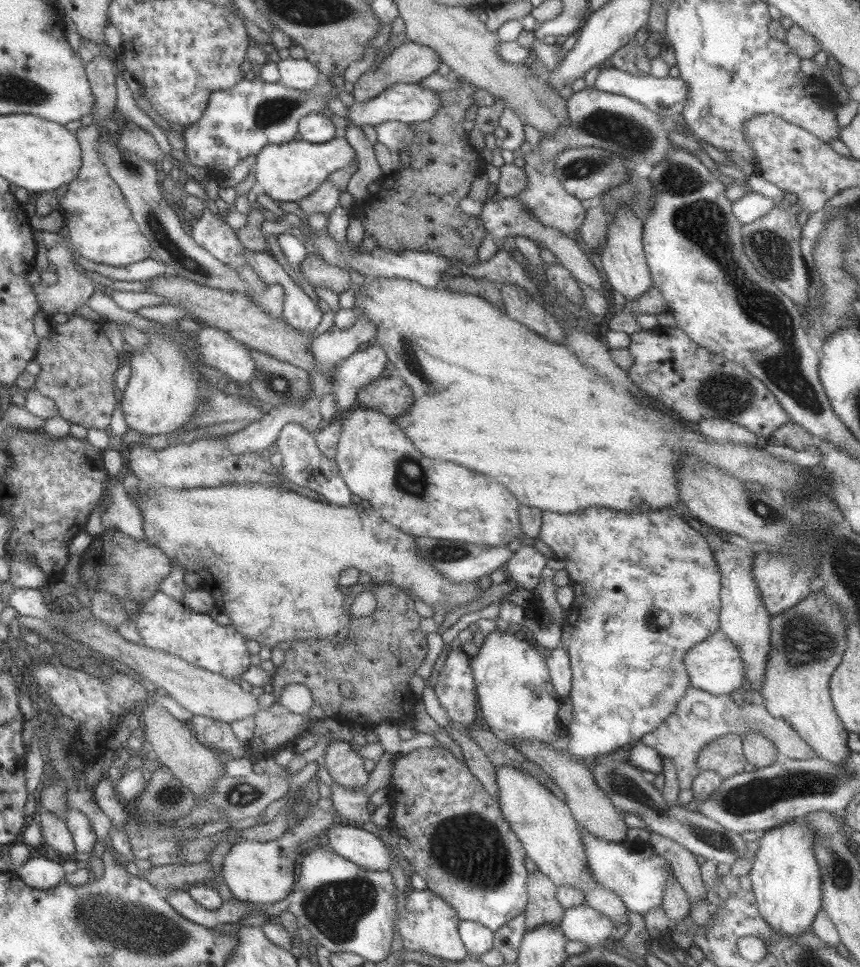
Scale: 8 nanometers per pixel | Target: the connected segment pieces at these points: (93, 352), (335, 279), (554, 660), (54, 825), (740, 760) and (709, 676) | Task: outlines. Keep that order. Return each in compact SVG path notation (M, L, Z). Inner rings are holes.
M73 314L59 324L51 321L49 335L39 339L33 363L40 366L33 388L50 398L57 407L58 415L71 424L83 428L105 430L115 400L113 374L119 366L116 351L103 332L104 320L92 321Z
M308 254L302 261L300 269L307 283L313 288L329 289L334 293L351 288L349 272L326 264L321 257Z
M558 644L555 648L549 649L549 654L545 655L544 658L554 692L559 697L568 696L571 689L572 674L567 649Z
M41 810L39 826L43 847L51 846L60 855L69 856L74 853L74 842L63 818Z
M725 734L719 737L699 752L696 759L699 770L711 770L723 779L743 772L747 762L742 752L741 736Z
M721 631L712 632L701 642L694 644L685 651L683 655L683 666L685 666L686 676L689 678L689 685L692 688L709 692L712 696L729 695L731 691L745 687L745 668L739 656L739 650Z

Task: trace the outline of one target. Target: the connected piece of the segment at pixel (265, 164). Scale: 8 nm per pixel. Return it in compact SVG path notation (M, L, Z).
M336 137L321 144L313 144L300 138L286 143L266 144L256 154L254 178L257 190L268 195L273 201L295 202L311 194L331 172L357 162L355 150L344 137Z

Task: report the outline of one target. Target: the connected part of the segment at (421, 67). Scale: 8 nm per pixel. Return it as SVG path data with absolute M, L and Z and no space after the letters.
M407 41L395 47L390 54L383 58L378 65L372 65L353 83L352 96L355 102L367 102L375 98L383 89L393 85L393 83L413 84L419 82L421 78L436 72L439 66L439 57L433 49L426 46Z

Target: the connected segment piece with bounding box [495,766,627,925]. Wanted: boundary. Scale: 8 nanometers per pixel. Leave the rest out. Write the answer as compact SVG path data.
M495 766L495 783L497 783L497 804L501 809L501 815L511 831L521 841L526 856L535 863L539 872L545 874L555 886L577 886L585 894L584 903L593 910L607 916L613 924L625 924L627 920L627 908L623 901L607 888L597 885L587 869L585 859L585 847L581 843L581 829L572 818L565 801L559 800L550 790L547 790L535 776L527 774L525 770L515 770L513 766Z

